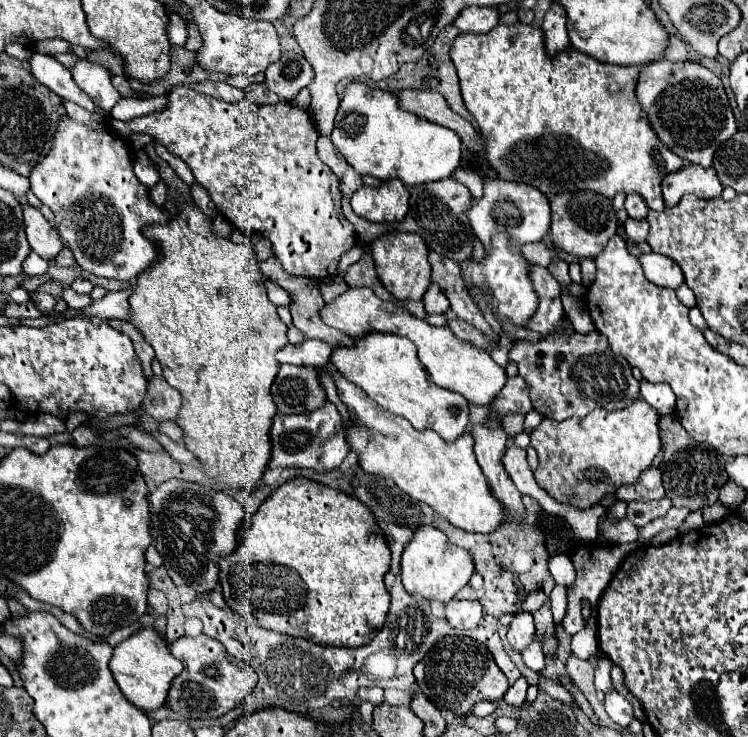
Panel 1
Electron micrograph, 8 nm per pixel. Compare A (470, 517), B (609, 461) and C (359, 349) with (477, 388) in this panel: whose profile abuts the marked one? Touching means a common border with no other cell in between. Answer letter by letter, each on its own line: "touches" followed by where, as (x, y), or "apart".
A: apart
B: apart
C: touches (419, 361)

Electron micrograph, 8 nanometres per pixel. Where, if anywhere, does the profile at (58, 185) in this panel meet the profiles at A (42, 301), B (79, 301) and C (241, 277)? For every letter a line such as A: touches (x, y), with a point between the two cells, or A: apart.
A: apart
B: apart
C: touches (155, 243)

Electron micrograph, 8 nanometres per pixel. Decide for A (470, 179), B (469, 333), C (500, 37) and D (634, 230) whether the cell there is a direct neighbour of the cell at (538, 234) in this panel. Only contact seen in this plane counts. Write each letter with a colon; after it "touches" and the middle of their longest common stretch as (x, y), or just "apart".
A: touches (482, 191)
B: apart
C: touches (526, 184)
D: apart

